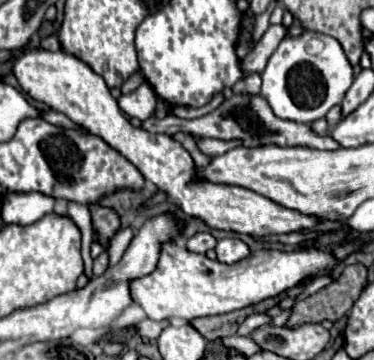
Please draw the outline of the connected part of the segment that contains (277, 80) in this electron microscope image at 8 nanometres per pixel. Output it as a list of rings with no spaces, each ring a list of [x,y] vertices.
[[[302,32],[296,38],[284,38],[270,56],[268,66],[262,72],[262,96],[278,118],[312,124],[314,120],[324,118],[332,106],[342,102],[352,82],[354,70],[340,42],[326,34]]]

